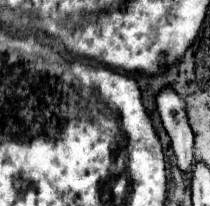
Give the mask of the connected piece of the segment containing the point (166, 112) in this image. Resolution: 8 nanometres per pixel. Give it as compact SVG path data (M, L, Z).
M170 88L162 90L156 98L160 118L168 136L172 138L172 150L176 154L176 164L182 174L192 170L192 152L194 152L194 134L190 130L184 100Z

